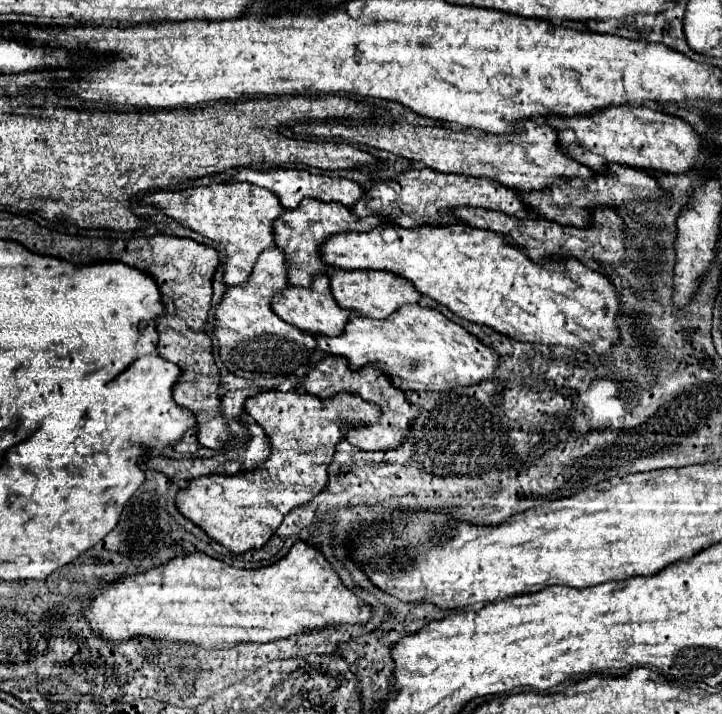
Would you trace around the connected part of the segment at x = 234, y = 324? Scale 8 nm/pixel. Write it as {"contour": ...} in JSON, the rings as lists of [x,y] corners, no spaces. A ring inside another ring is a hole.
{"contour":[[[272,247],[260,255],[248,283],[226,289],[226,295],[216,309],[214,331],[220,343],[220,359],[230,373],[250,381],[264,377],[298,379],[298,367],[306,369],[312,363],[316,339],[310,333],[282,321],[272,311],[272,297],[288,287],[288,267],[290,263],[286,253]]]}

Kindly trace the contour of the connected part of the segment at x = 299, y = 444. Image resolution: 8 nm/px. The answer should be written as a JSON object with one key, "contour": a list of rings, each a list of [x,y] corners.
{"contour":[[[260,391],[246,399],[244,409],[270,437],[272,453],[266,463],[252,473],[234,477],[210,475],[194,479],[176,495],[176,507],[182,515],[234,555],[264,547],[292,509],[312,501],[326,487],[328,467],[336,445],[344,439],[344,429],[372,425],[380,419],[380,407],[348,393],[320,399],[296,391]]]}

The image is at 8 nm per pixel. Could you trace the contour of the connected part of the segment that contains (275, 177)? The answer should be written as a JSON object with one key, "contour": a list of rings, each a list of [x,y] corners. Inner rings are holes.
{"contour":[[[240,169],[240,171],[232,177],[232,181],[246,181],[246,183],[252,183],[252,185],[258,185],[258,187],[264,187],[264,189],[276,193],[278,199],[280,199],[280,203],[282,203],[286,209],[296,209],[304,197],[318,199],[318,201],[338,201],[338,203],[342,203],[342,205],[346,205],[346,207],[352,207],[352,205],[364,195],[364,189],[362,189],[356,181],[342,179],[342,177],[314,175],[314,173],[304,171],[304,169],[270,169],[270,171]]]}

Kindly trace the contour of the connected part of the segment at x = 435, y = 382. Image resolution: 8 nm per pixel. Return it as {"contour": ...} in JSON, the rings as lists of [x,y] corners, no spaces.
{"contour":[[[406,305],[400,307],[398,311],[394,311],[394,315],[386,317],[386,319],[370,319],[370,317],[352,317],[344,329],[342,335],[338,337],[316,337],[318,339],[318,349],[332,353],[332,355],[342,355],[348,359],[348,363],[354,369],[364,367],[366,363],[374,363],[380,365],[380,369],[392,379],[392,383],[396,387],[400,387],[402,391],[448,391],[452,387],[458,385],[476,385],[482,381],[488,381],[494,377],[494,371],[500,367],[500,355],[486,347],[484,343],[480,343],[480,339],[476,339],[472,333],[464,331],[460,325],[452,323],[450,319],[446,319],[438,309],[428,309],[428,307],[420,307],[420,305]]]}

